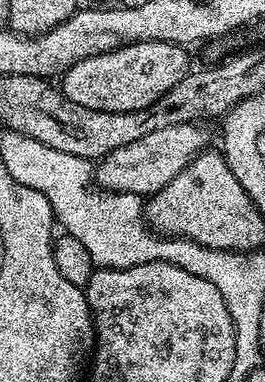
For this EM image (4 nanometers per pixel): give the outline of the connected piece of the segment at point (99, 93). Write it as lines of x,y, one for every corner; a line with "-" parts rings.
131,42
123,48
87,56
66,70
59,82
61,93
83,108
103,112
135,112
148,110
159,96
171,92
191,69
184,45
171,42

